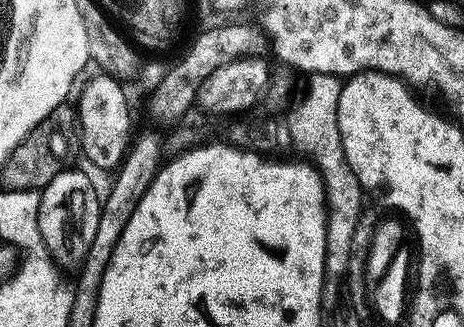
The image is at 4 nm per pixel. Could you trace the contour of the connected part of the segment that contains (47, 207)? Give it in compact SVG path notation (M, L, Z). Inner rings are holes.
M68 169L57 173L55 179L51 179L51 183L47 183L47 187L40 190L39 235L43 237L45 249L49 252L55 266L62 270L64 268L76 270L85 261L87 251L91 247L91 239L95 239L95 227L99 227L102 198L99 193L97 197L87 174L80 173L77 169Z

